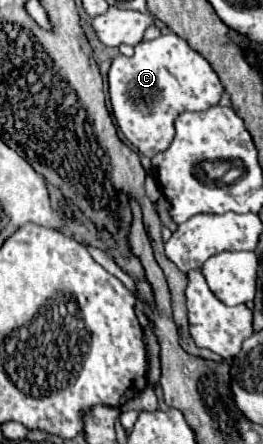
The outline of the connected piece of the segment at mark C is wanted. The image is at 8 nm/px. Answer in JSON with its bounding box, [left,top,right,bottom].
[108,33,222,157]

